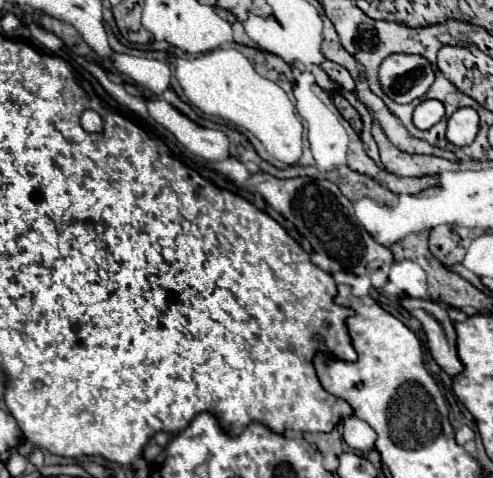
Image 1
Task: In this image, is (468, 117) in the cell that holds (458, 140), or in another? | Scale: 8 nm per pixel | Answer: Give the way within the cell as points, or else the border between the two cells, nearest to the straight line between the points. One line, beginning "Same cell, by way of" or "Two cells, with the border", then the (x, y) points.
Same cell, by way of (463, 127)

